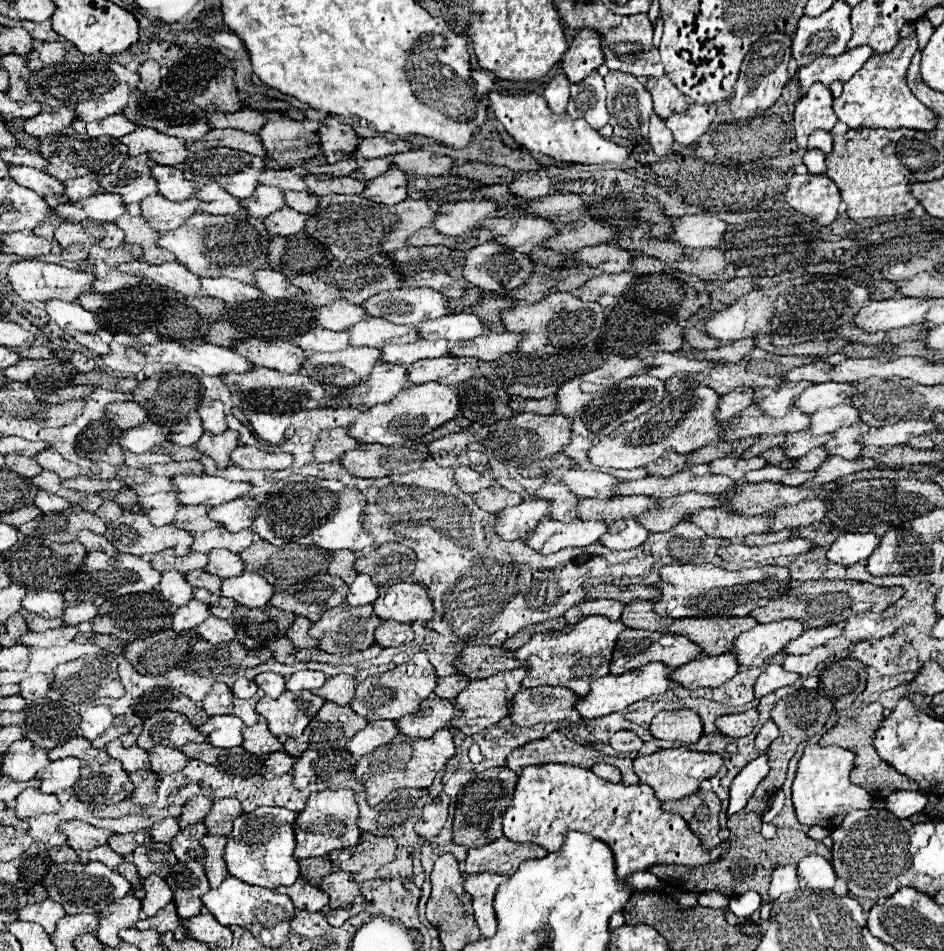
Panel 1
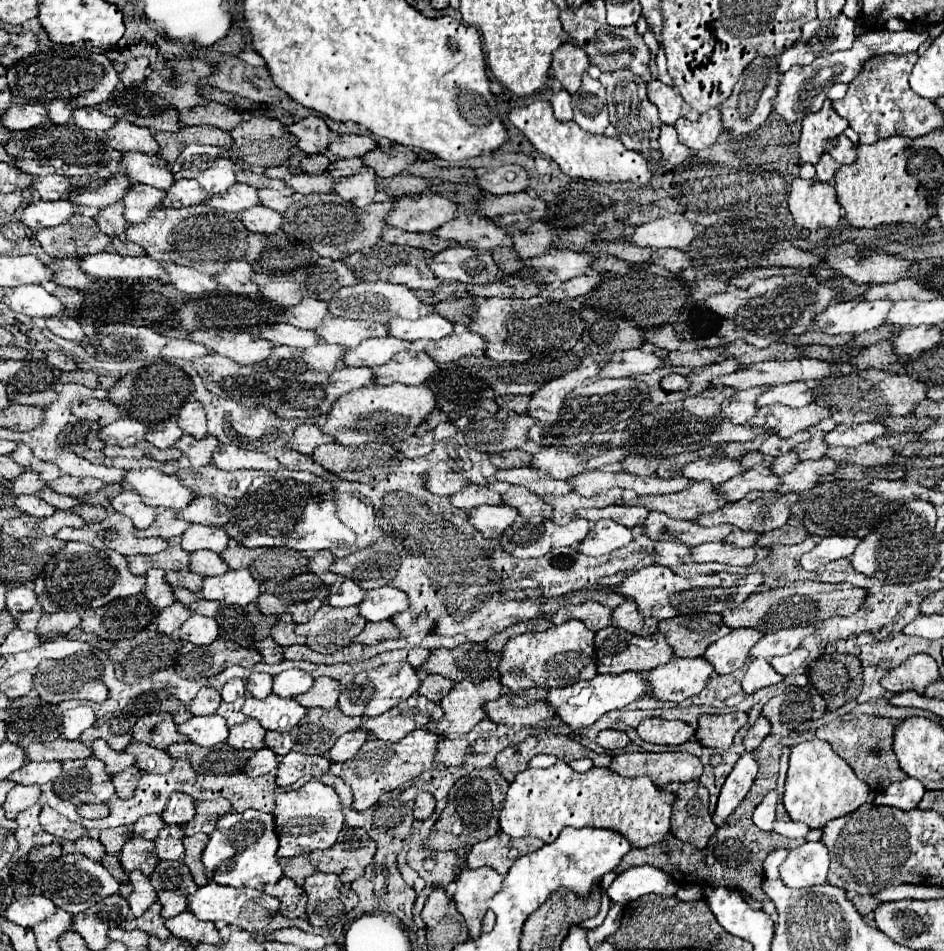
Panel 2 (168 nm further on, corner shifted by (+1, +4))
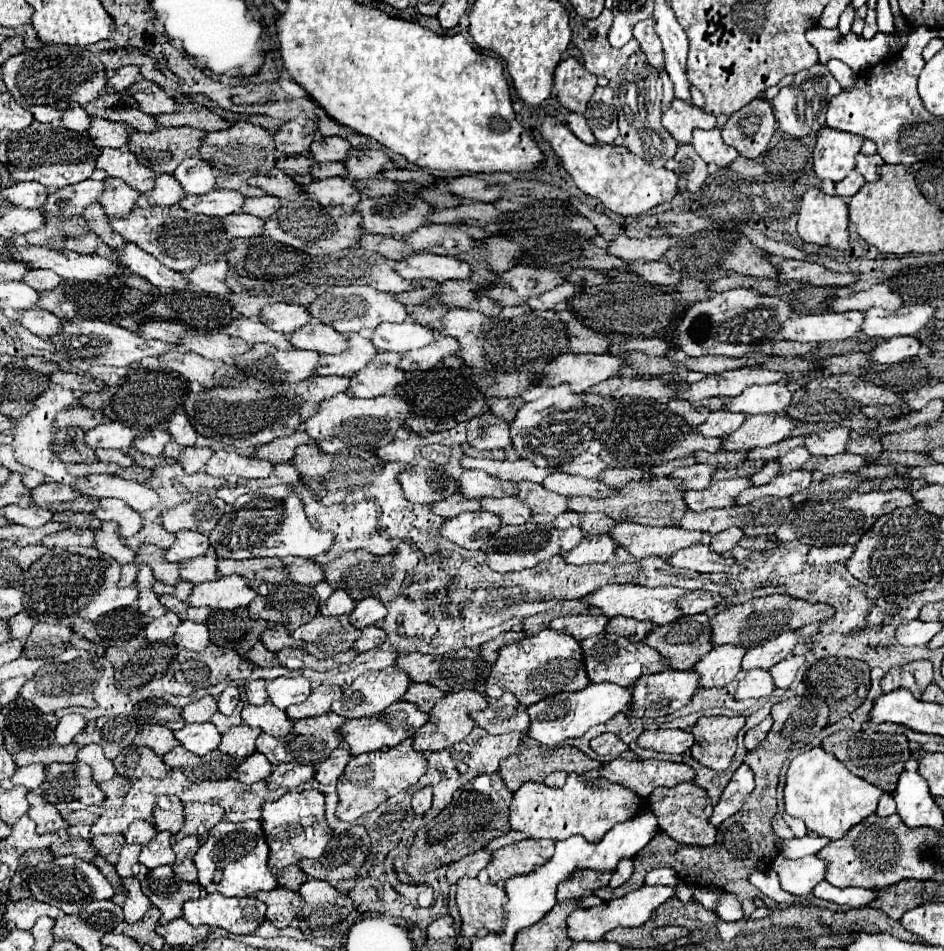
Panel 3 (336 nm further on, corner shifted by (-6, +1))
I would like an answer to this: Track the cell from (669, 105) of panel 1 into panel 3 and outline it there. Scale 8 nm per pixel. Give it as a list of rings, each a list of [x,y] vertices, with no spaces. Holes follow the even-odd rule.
[[[675,99],[669,111],[663,113],[663,127],[677,143],[691,143],[693,129],[713,129],[715,117],[699,107],[687,105],[683,101],[679,103],[679,99]]]

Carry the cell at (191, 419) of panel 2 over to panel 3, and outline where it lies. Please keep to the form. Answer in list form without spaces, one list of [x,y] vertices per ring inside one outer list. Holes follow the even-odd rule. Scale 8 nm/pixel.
[[[175,413],[169,423],[167,423],[167,433],[173,437],[173,441],[177,441],[179,445],[183,447],[191,447],[195,445],[195,439],[197,439],[197,433],[195,429],[191,427],[189,419],[185,413]]]

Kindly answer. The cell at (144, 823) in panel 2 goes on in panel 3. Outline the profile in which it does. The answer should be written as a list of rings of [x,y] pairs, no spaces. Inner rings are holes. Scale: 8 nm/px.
[[[135,821],[135,823],[131,823],[131,825],[127,827],[127,831],[125,831],[125,841],[127,841],[127,843],[145,845],[145,843],[149,843],[151,835],[155,835],[155,833],[157,833],[157,831],[155,831],[153,823],[149,823],[149,821]]]

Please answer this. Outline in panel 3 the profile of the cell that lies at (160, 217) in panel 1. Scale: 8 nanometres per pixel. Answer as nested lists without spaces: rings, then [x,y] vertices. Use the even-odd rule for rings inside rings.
[[[105,177],[105,181],[107,181],[107,191],[103,193],[103,199],[99,199],[99,205],[109,217],[125,217],[135,207],[139,193],[121,179]]]

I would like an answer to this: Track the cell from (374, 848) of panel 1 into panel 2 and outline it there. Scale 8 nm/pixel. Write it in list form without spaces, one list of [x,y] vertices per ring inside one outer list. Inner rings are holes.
[[[344,826],[340,840],[328,850],[316,850],[310,854],[312,864],[320,872],[334,872],[344,884],[364,876],[366,866],[376,854],[376,842],[366,834],[364,828]]]

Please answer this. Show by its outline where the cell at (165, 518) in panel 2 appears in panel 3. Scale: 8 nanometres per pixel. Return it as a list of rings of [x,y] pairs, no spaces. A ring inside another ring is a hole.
[[[151,523],[151,525],[143,527],[137,533],[137,539],[141,543],[149,543],[149,545],[155,545],[155,547],[161,547],[161,549],[169,549],[171,543],[175,543],[175,535],[167,533],[163,527],[159,527],[159,523]]]

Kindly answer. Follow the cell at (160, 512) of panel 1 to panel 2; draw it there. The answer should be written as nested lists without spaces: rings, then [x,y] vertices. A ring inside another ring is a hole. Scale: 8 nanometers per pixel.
[[[122,492],[112,500],[112,510],[128,516],[136,528],[148,528],[152,524],[152,520],[158,516],[158,510],[144,504],[144,500],[140,500],[140,496],[136,496],[136,492]]]

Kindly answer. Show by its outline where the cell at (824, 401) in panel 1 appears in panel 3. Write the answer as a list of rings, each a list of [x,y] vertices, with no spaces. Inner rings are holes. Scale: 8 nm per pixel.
[[[771,383],[771,385],[755,385],[747,387],[737,397],[731,397],[723,409],[725,411],[735,411],[735,413],[745,413],[745,415],[779,415],[791,405],[791,391],[787,389],[785,383]]]

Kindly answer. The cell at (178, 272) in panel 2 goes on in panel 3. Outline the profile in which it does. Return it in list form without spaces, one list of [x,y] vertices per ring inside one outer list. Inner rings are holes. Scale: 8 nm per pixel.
[[[125,243],[125,247],[115,249],[115,255],[117,255],[115,261],[121,267],[129,269],[133,275],[147,279],[155,287],[167,287],[167,289],[173,289],[173,291],[191,287],[181,273],[167,269],[157,259],[153,259],[153,255],[139,249],[135,243]]]

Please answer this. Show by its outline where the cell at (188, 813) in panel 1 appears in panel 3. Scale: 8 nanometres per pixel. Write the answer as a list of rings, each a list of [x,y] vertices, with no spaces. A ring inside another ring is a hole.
[[[159,797],[153,811],[153,827],[175,835],[183,827],[183,803],[177,797]]]

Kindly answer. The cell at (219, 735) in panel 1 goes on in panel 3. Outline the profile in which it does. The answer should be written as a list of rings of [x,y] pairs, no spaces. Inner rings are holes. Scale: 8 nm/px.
[[[197,723],[185,725],[183,729],[173,733],[175,739],[193,755],[207,755],[209,751],[217,749],[221,735],[213,723]]]

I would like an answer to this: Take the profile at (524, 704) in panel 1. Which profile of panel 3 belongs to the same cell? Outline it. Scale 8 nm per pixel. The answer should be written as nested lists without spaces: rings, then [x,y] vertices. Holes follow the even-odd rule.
[[[503,693],[497,701],[491,701],[483,711],[471,713],[471,719],[491,735],[503,735],[509,731],[525,733],[529,727],[527,707],[519,705],[511,693]]]

